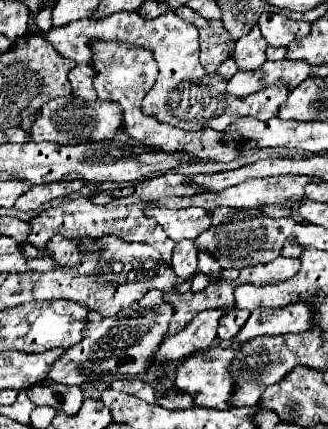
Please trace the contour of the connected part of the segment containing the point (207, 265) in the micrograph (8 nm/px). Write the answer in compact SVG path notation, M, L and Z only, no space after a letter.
M199 251L199 271L205 273L205 275L209 275L211 271L217 271L217 269L221 269L221 267L215 265L215 261L211 259L211 255L207 255L205 251Z

